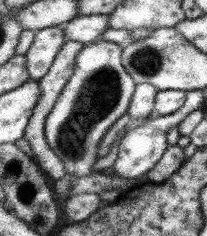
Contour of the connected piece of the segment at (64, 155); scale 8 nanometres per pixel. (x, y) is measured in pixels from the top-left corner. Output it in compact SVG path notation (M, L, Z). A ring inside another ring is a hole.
M101 39L85 44L75 56L73 73L46 115L44 136L51 151L63 162L67 174L87 176L97 155L97 143L123 113L135 84L121 65L123 46Z

